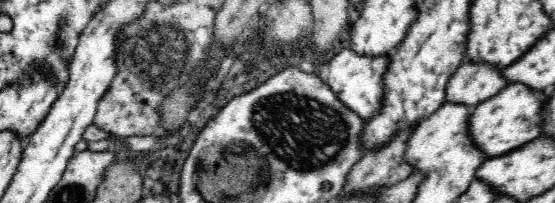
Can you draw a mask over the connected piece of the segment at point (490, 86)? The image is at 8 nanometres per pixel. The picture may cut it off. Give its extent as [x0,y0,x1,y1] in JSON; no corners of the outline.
[445,59,509,107]

